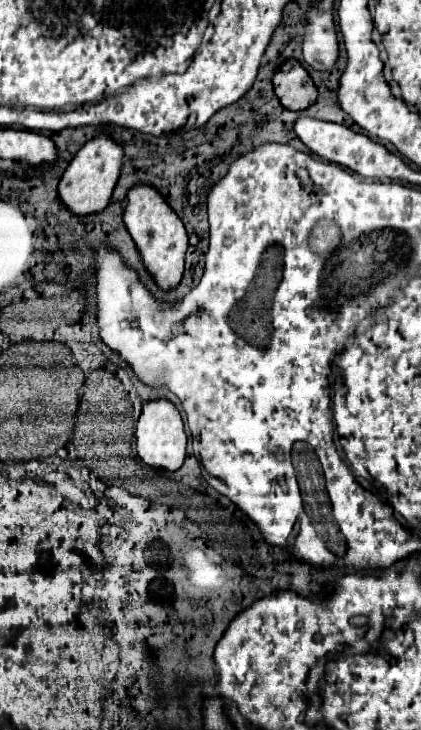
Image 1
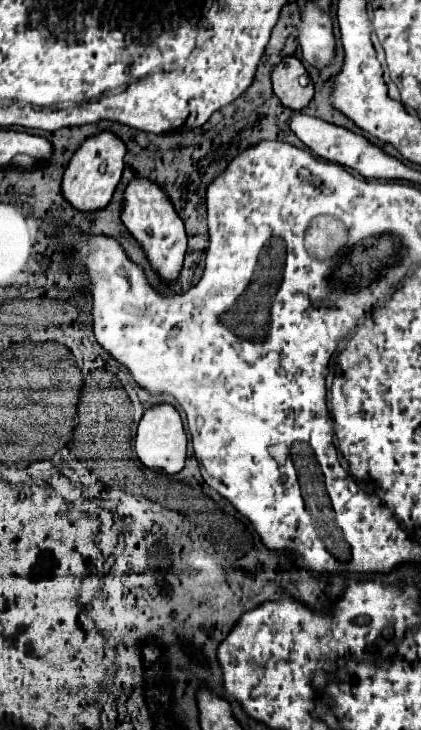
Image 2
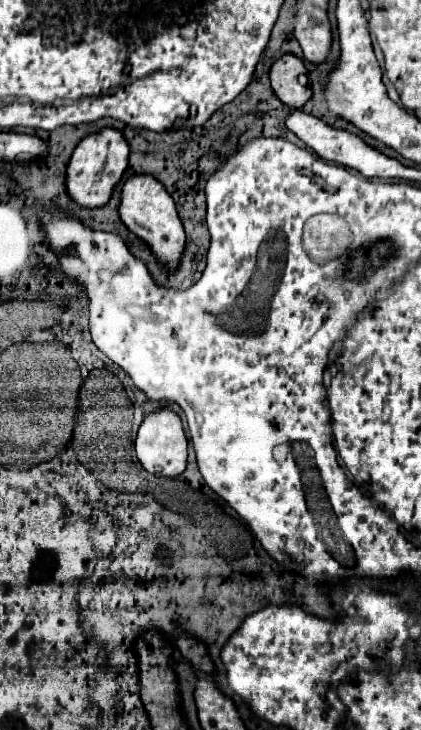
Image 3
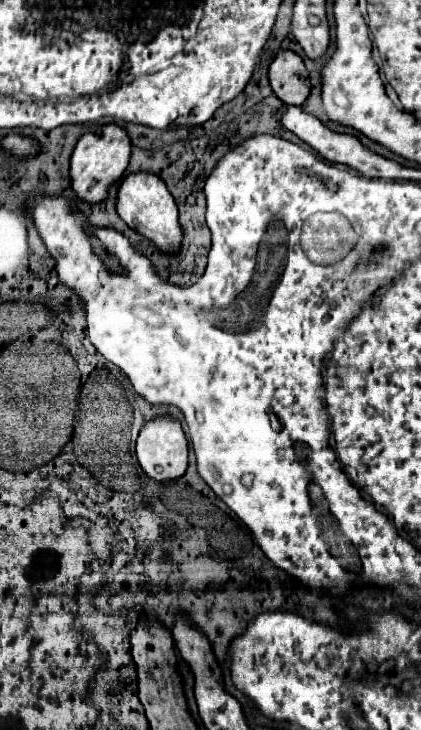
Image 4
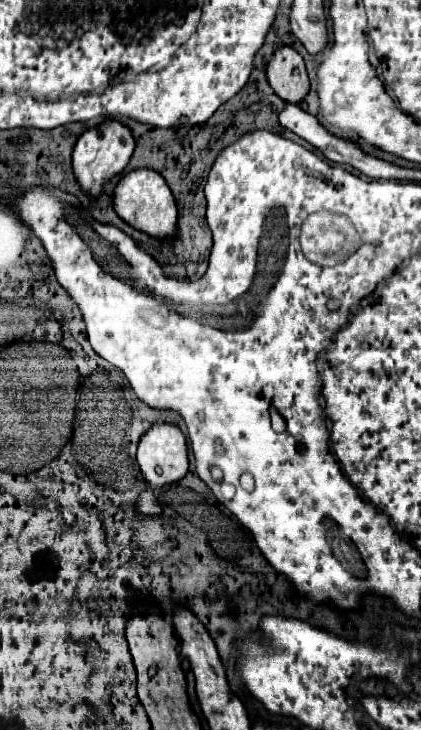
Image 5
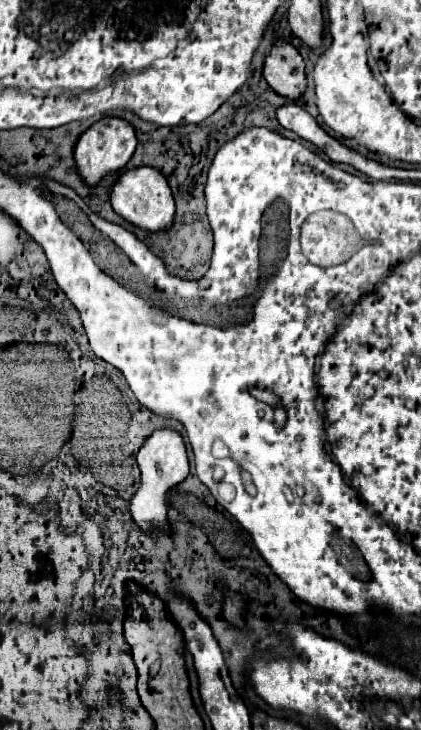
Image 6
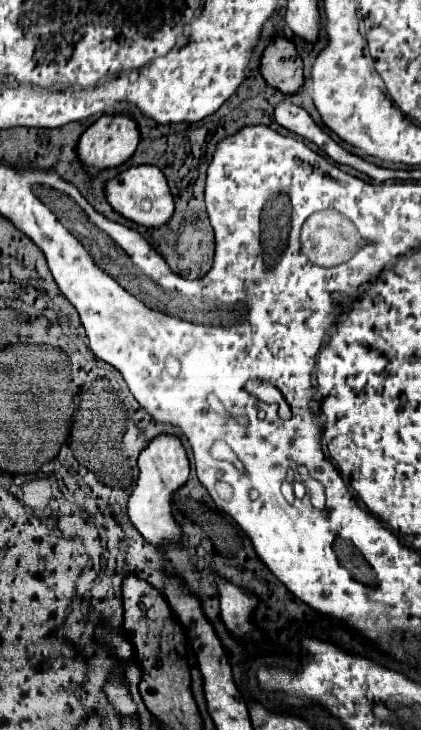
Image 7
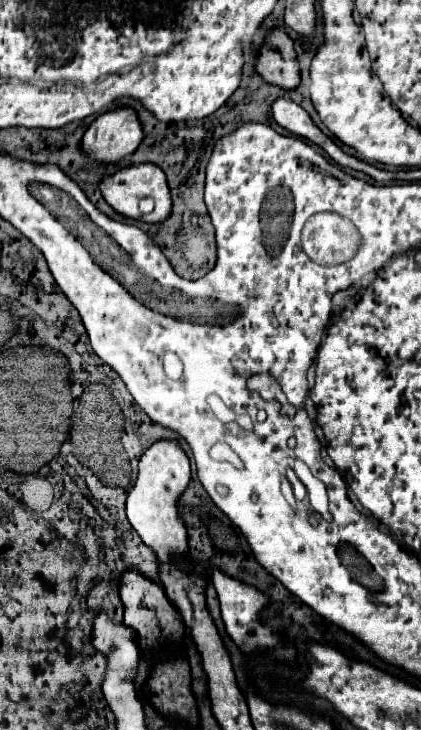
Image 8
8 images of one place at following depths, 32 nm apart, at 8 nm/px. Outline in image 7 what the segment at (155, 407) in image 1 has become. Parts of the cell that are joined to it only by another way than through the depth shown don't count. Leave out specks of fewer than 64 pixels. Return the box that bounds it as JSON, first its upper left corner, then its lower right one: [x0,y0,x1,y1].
[128,434,190,546]

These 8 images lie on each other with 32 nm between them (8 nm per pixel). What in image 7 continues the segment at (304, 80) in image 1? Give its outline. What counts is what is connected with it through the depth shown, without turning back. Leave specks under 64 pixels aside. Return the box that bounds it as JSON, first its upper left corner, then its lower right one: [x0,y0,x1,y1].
[260,36,304,94]

